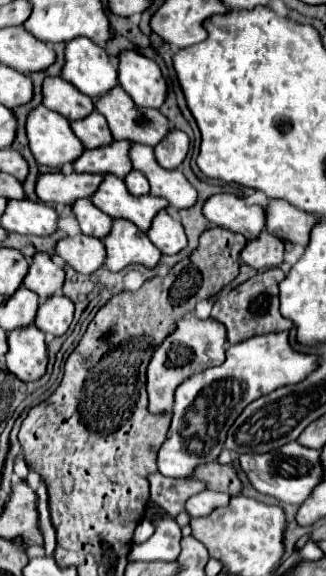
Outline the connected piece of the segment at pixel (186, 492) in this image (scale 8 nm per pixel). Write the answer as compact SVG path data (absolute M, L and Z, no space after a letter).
M160 473L148 477L150 481L150 500L161 506L168 515L175 518L184 511L185 502L206 489L206 483L200 479L168 479Z

